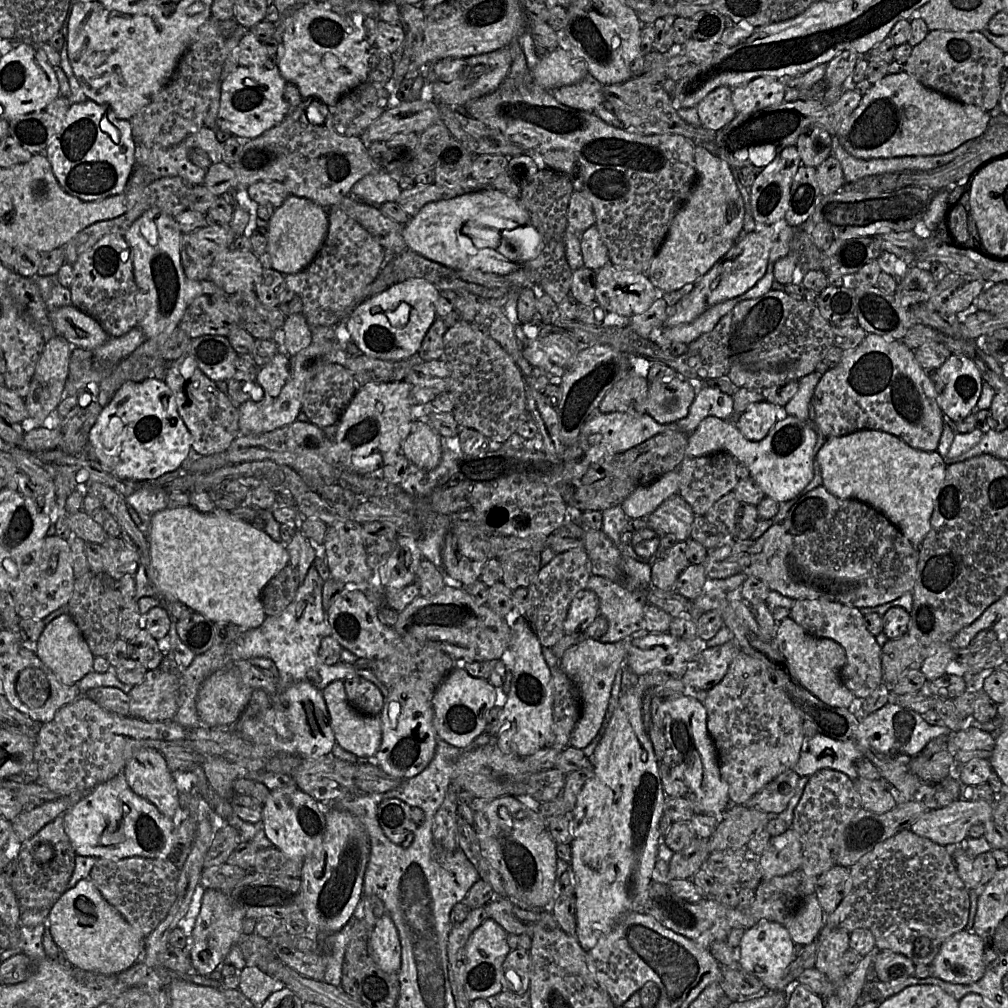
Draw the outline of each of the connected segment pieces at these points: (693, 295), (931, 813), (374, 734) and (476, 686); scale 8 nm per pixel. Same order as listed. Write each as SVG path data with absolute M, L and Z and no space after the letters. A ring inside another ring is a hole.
M769 225L766 228L755 228L735 245L712 268L693 284L692 290L680 301L669 308L665 327L673 327L695 320L710 307L723 301L738 297L764 276L770 251L779 237L780 225Z
M959 799L944 808L928 810L910 831L948 849L958 847L964 844L972 826L993 818L994 806L980 799Z
M333 681L322 692L331 718L336 743L359 757L374 756L382 741L380 716L368 716L355 710L348 701L344 681Z
M460 665L456 666L436 689L432 706L437 737L460 749L470 747L472 742L485 733L487 715L495 707L496 688L489 680L475 678Z

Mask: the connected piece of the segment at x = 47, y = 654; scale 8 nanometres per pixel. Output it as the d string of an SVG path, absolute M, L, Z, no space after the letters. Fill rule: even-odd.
M68 613L62 614L47 624L35 644L39 659L66 685L77 684L93 671L92 655L79 628Z

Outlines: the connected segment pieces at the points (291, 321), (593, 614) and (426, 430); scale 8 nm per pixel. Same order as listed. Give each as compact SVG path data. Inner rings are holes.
M296 313L285 317L281 330L276 330L276 341L280 351L294 355L312 343L312 332L305 316Z
M587 588L579 591L568 609L564 622L565 634L582 634L599 614L596 593Z
M416 419L402 445L402 454L419 468L432 470L442 458L442 437L425 420Z

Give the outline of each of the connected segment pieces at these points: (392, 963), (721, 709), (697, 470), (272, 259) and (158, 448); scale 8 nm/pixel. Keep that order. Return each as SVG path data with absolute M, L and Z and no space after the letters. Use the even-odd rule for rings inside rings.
M386 912L375 924L371 947L376 964L384 971L398 973L401 967L400 938L391 916Z
M740 651L731 662L724 678L716 686L707 691L704 702L704 707L707 711L707 728L716 748L721 776L728 784L728 794L731 804L744 805L777 776L789 769L794 769L799 760L800 751L806 738L802 726L803 718L788 694L788 682L792 682L792 680L784 670L772 668L765 662Z
M717 452L700 457L685 457L678 467L680 474L678 495L690 504L697 516L705 516L716 501L734 490L738 483L737 466L738 461L727 452Z
M289 195L267 222L267 255L271 268L284 276L307 268L325 241L328 225L327 209L307 198Z
M164 380L128 381L114 393L91 428L87 450L108 472L122 479L150 481L180 468L188 458L193 436L178 412Z

